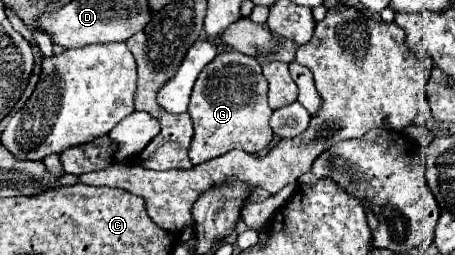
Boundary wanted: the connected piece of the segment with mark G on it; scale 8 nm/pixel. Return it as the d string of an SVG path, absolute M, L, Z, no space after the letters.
M240 51L218 53L216 59L210 61L198 75L190 97L188 113L194 123L190 161L198 165L232 149L242 149L246 153L260 153L266 149L274 137L270 127L272 109L266 103L266 93L268 83L256 57Z

